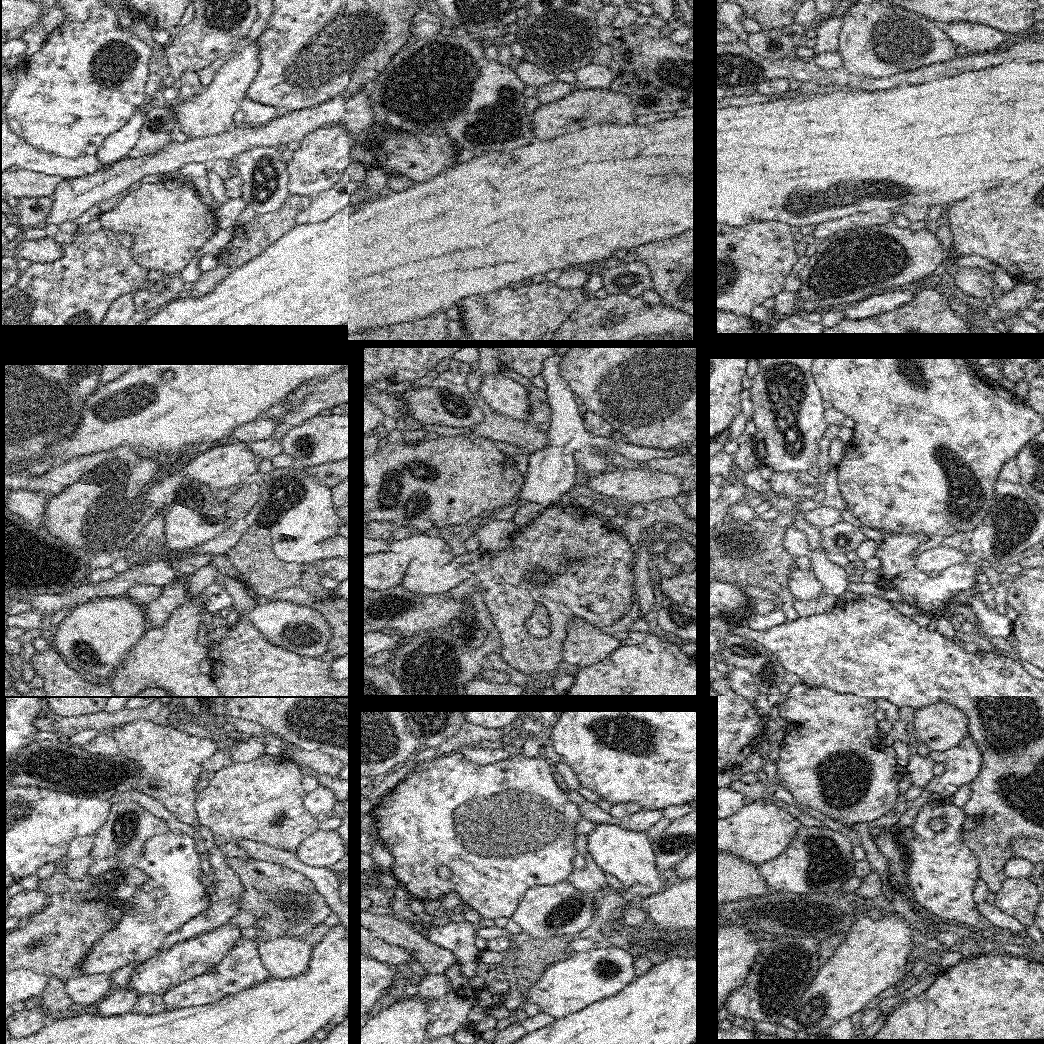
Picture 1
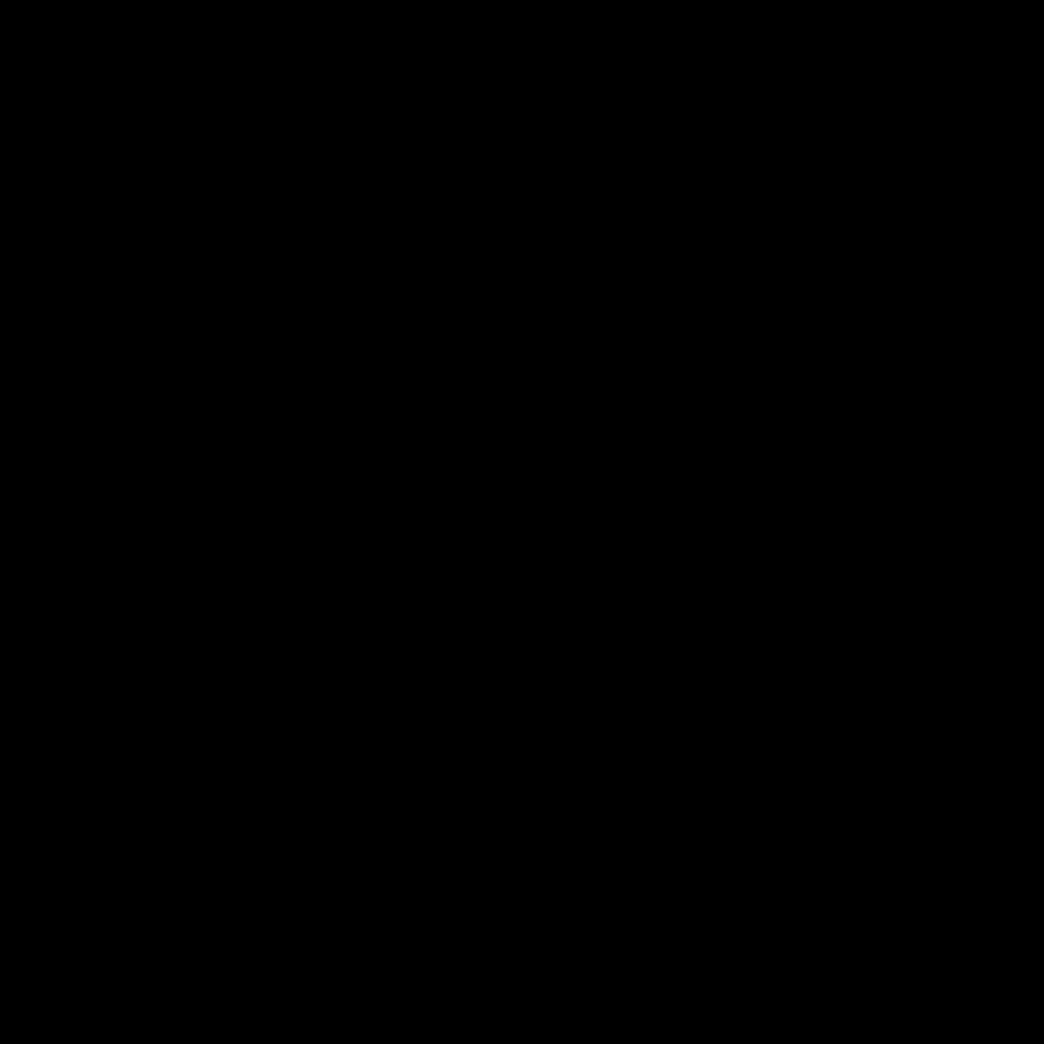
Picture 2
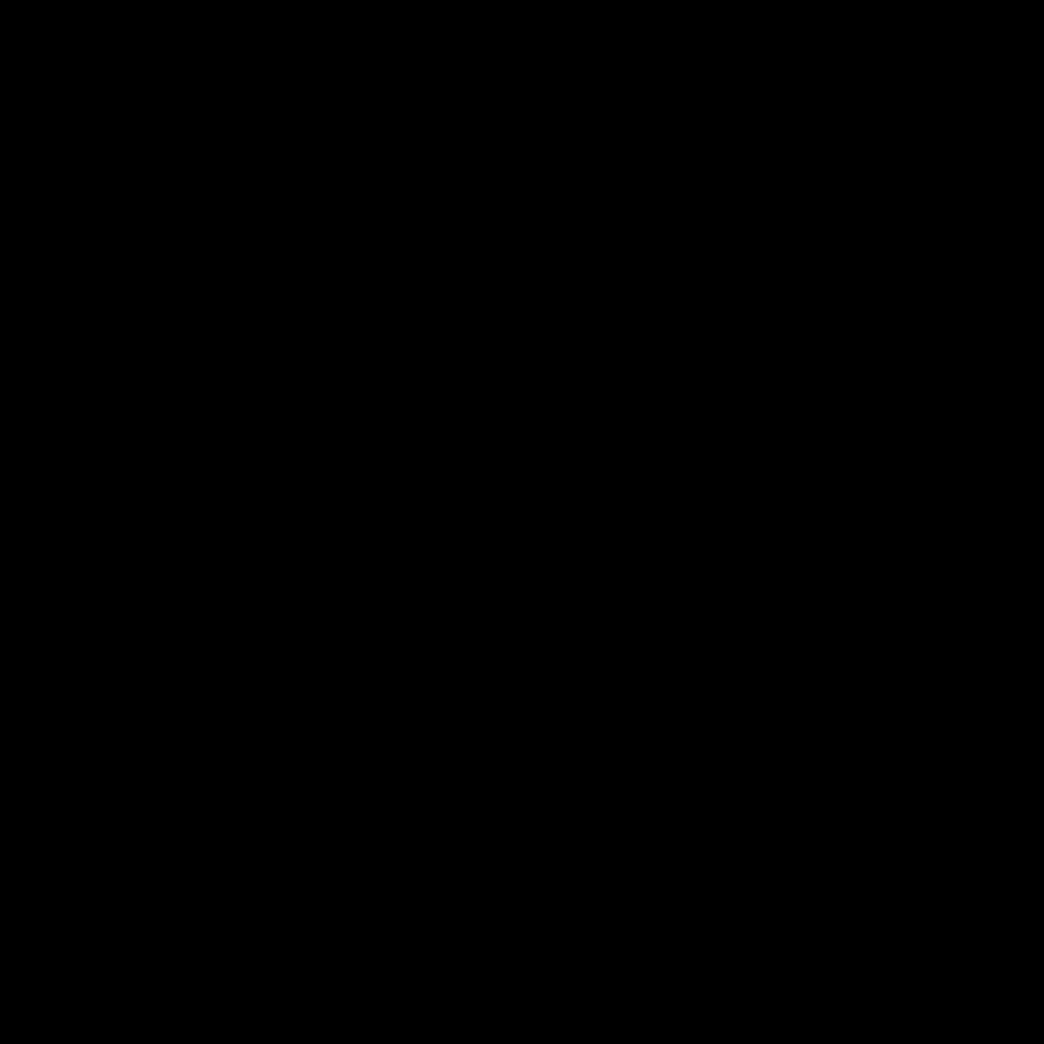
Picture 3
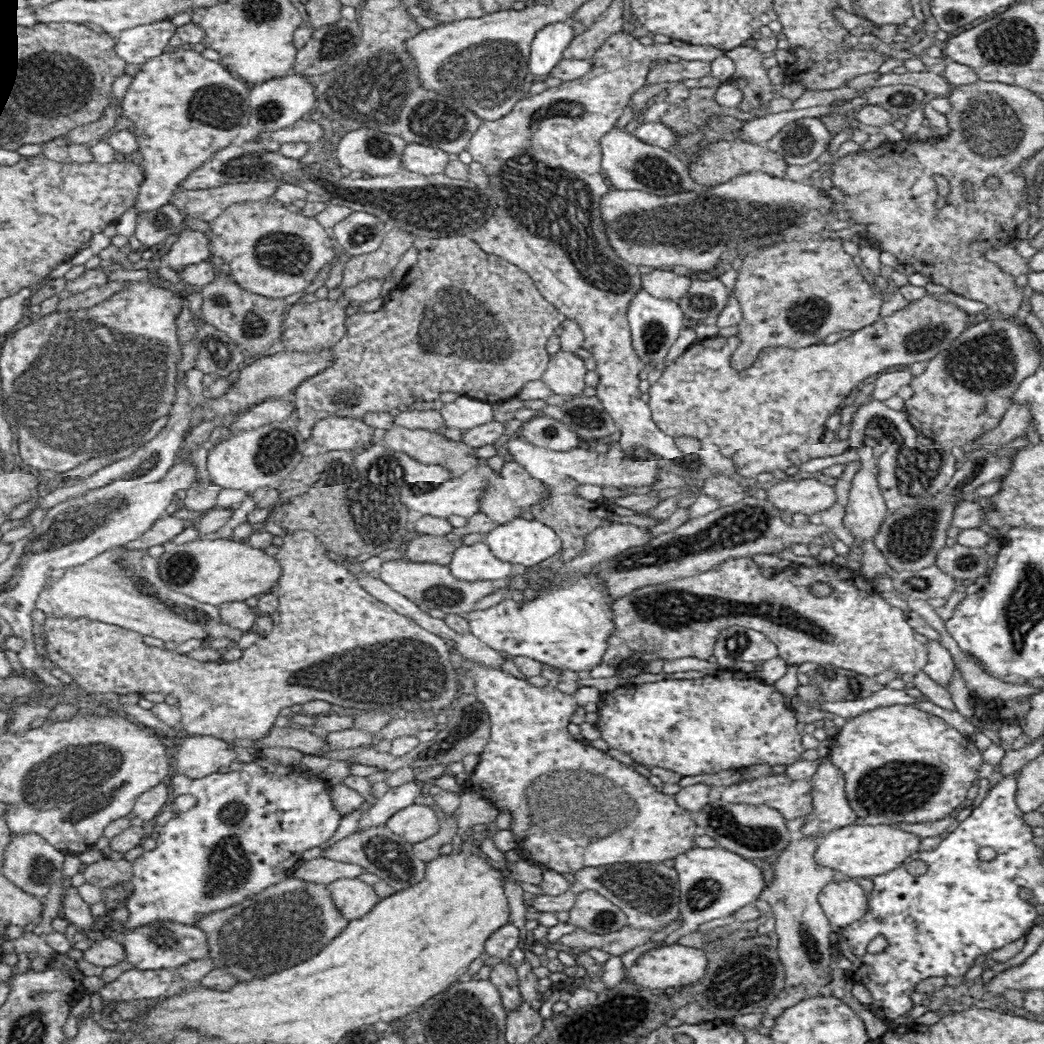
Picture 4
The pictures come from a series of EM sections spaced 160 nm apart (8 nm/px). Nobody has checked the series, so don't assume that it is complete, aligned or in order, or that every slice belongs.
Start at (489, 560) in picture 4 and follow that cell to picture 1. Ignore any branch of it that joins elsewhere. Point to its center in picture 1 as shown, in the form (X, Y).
(382, 571)

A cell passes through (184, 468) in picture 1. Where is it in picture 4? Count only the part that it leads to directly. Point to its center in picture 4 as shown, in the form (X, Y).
(332, 434)

